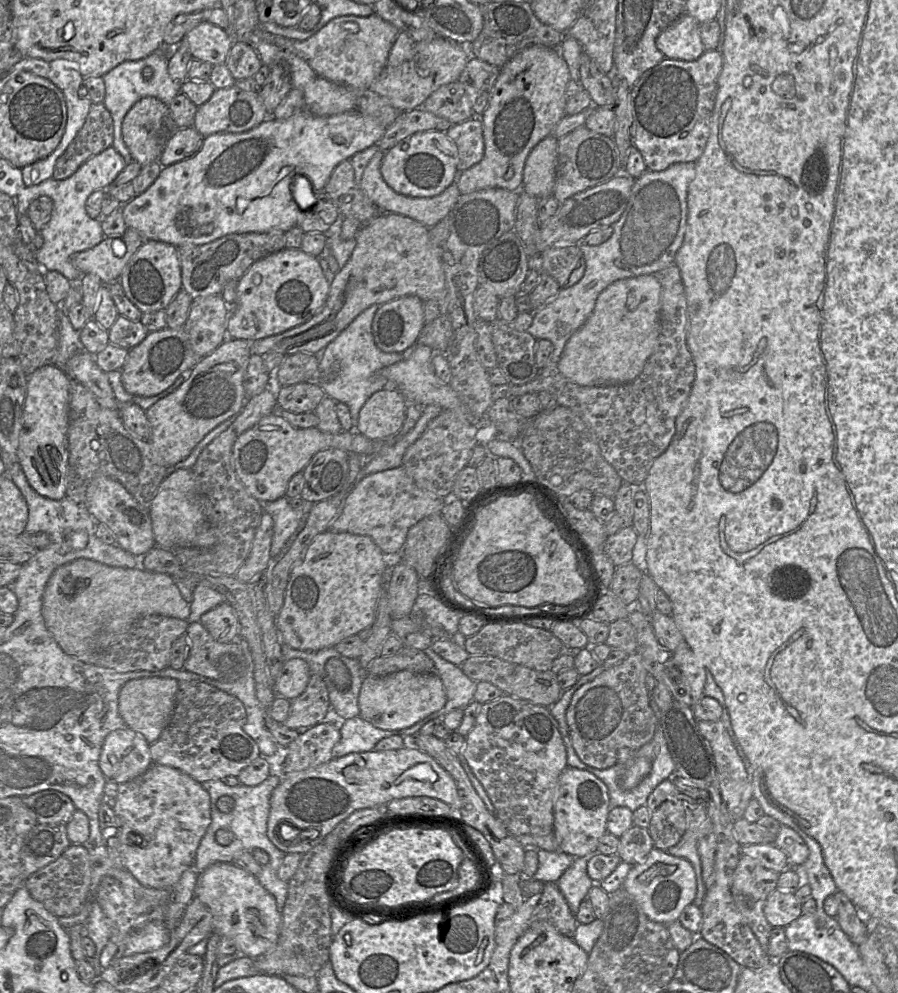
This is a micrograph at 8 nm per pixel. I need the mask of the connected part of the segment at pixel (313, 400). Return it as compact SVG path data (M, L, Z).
M301 382L280 387L276 402L278 408L293 413L314 412L325 396L324 390L316 382Z

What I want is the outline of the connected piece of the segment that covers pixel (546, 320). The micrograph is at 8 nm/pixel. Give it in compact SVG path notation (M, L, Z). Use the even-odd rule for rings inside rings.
M678 163L662 171L646 171L635 180L627 208L620 219L612 225L613 234L611 237L606 242L596 246L584 242L579 243L586 262L583 277L573 286L561 288L552 301L536 311L533 322L527 330L537 341L547 339L553 344L553 352L547 365L539 369L535 379L545 378L558 372L557 366L565 344L585 323L594 309L598 296L610 284L624 278L654 274L673 263L676 265L676 256L681 249L688 224L689 186L695 176L695 163Z

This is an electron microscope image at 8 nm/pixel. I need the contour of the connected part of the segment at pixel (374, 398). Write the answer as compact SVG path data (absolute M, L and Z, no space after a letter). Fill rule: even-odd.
M384 388L372 394L362 406L356 431L372 440L396 434L406 417L405 399L396 388Z

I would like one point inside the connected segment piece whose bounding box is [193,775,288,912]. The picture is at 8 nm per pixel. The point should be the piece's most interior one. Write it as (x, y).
(245, 827)

